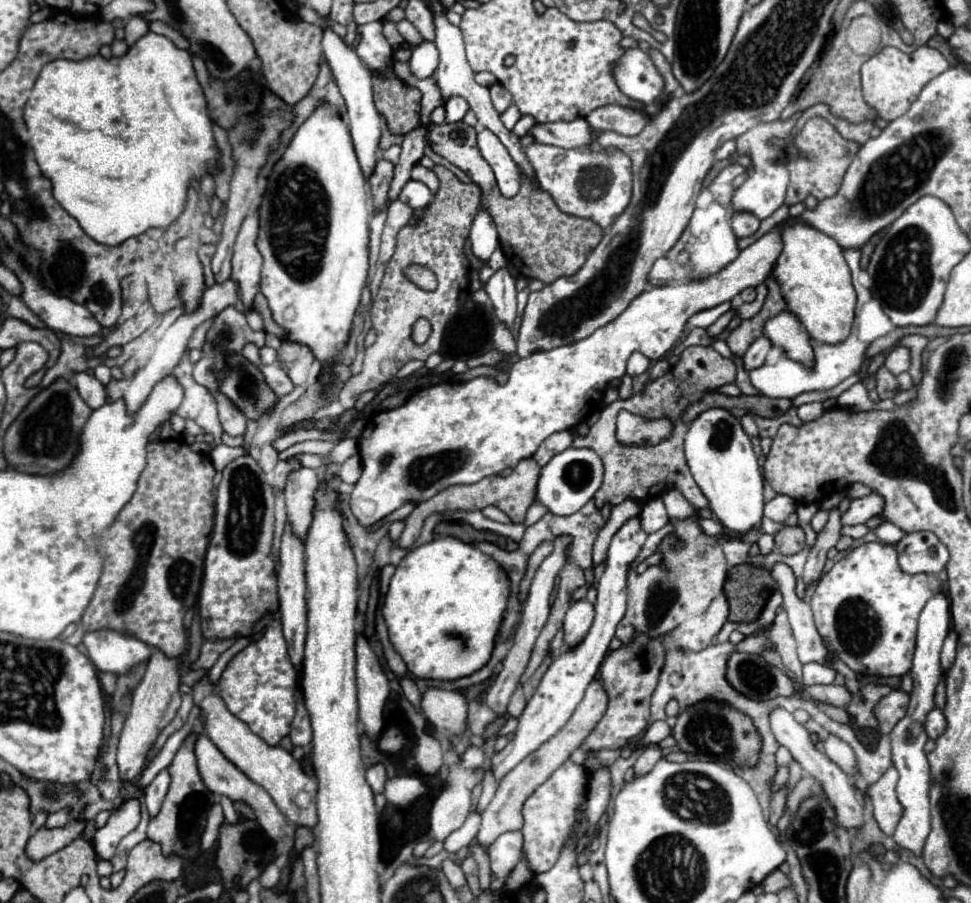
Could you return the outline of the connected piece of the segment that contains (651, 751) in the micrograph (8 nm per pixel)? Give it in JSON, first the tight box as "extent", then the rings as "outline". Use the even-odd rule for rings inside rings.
{"extent":[634,746,662,774],"outline":[[[646,746],[642,750],[642,754],[638,756],[636,764],[634,764],[634,772],[638,774],[648,774],[652,770],[652,766],[658,762],[658,758],[662,758],[662,750],[658,746]]]}

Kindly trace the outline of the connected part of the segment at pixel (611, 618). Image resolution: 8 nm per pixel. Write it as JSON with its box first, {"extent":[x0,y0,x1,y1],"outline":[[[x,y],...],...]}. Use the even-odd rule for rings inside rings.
{"extent":[490,516,648,780],"outline":[[[638,516],[630,518],[614,534],[610,548],[608,548],[606,564],[604,564],[606,568],[604,568],[604,574],[598,582],[598,598],[594,604],[594,610],[596,610],[594,624],[592,624],[590,632],[586,634],[586,638],[576,648],[562,650],[562,654],[550,664],[550,668],[542,676],[540,686],[536,688],[534,696],[528,700],[522,716],[518,718],[518,728],[516,728],[512,740],[506,744],[506,748],[502,752],[496,752],[494,758],[490,760],[496,780],[502,780],[518,762],[522,762],[530,752],[534,752],[540,744],[544,744],[548,738],[552,738],[568,722],[568,718],[572,716],[572,712],[580,704],[586,686],[598,676],[600,662],[608,650],[610,640],[614,638],[618,622],[622,620],[622,616],[626,612],[626,594],[628,594],[626,582],[628,582],[630,564],[638,558],[640,548],[644,546],[646,538],[648,538],[648,534],[642,530]]]}

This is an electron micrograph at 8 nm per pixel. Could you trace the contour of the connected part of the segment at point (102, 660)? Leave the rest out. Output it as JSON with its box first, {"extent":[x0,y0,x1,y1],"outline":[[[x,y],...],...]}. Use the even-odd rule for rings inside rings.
{"extent":[84,630,152,674],"outline":[[[96,630],[84,634],[84,646],[94,666],[112,674],[126,674],[152,654],[150,646],[146,646],[142,640],[114,630]]]}

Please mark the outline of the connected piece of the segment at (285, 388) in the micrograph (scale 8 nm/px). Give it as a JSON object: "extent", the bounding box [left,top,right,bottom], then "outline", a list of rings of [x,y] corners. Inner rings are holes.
{"extent":[262,364,294,396],"outline":[[[270,364],[270,366],[262,366],[262,374],[268,382],[268,386],[280,396],[280,394],[290,394],[294,390],[294,384],[290,380],[290,376],[278,366],[278,364]]]}

